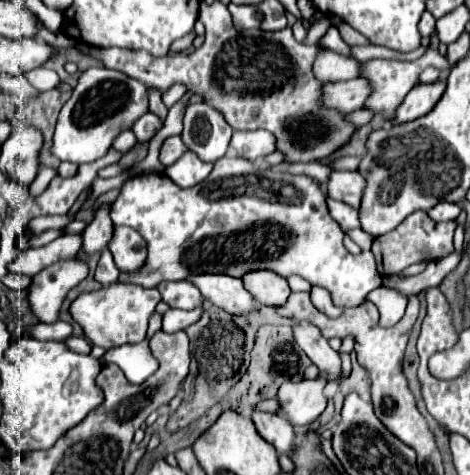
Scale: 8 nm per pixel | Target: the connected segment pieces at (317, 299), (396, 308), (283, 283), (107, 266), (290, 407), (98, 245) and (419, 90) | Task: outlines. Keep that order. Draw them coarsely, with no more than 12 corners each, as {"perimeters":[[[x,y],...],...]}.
{"perimeters":[[[311,288],[311,302],[327,316],[341,316],[325,288]],[[379,286],[367,300],[379,308],[379,326],[395,326],[407,296]],[[275,272],[241,276],[255,302],[275,308],[291,294]],[[101,252],[95,280],[109,286],[117,280],[111,252]],[[327,378],[285,382],[277,392],[295,426],[317,420],[327,406]],[[111,204],[95,212],[83,232],[87,254],[107,248],[113,234],[109,218]],[[443,80],[417,84],[391,124],[403,124],[433,110],[445,92]]]}

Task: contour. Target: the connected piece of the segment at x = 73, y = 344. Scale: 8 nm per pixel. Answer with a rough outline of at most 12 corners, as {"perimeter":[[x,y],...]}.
{"perimeter":[[71,336],[67,348],[79,354],[89,354],[91,344],[85,338]]}

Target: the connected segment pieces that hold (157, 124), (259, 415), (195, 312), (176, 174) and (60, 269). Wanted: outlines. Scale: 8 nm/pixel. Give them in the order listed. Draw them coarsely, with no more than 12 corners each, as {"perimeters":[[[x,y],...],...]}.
{"perimeters":[[[153,112],[143,114],[133,132],[139,142],[149,142],[163,122]],[[251,410],[257,432],[289,456],[295,432],[283,416]],[[169,308],[163,314],[163,330],[177,332],[197,322],[203,308]],[[187,150],[165,174],[181,188],[205,180],[211,162]],[[79,258],[35,274],[29,300],[37,318],[57,322],[65,294],[89,274]]]}

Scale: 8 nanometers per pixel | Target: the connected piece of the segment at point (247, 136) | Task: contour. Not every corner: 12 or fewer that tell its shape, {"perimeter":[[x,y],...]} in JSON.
{"perimeter":[[267,130],[235,132],[231,150],[247,160],[275,152]]}

